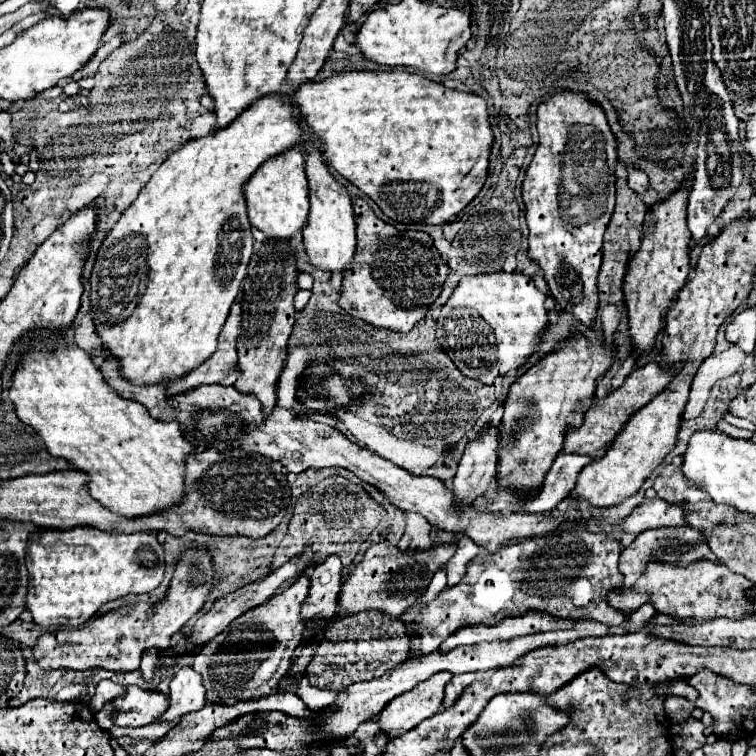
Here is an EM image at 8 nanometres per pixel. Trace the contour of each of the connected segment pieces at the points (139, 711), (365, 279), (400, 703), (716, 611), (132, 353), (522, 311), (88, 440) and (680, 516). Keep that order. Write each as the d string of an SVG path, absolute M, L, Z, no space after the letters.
M129 685L125 697L113 699L117 709L115 723L121 727L141 727L157 721L169 705L169 695L159 691L145 691L137 685Z
M355 199L353 209L357 223L357 251L351 269L343 273L339 305L349 315L373 327L409 333L441 295L451 269L441 259L427 233L395 229L381 221L365 199Z
M435 673L427 681L415 685L411 691L401 693L389 701L377 715L377 725L387 737L399 737L419 725L423 719L435 715L443 703L445 683L451 673Z
M651 559L647 563L645 573L633 585L633 591L647 593L657 613L693 623L693 621L703 621L703 619L713 619L713 617L739 619L747 615L753 609L745 597L745 591L751 585L753 583L747 577L737 575L729 571L725 565L709 561L709 559L697 559L685 567Z
M343 71L335 73L323 81L309 81L303 83L295 93L283 95L283 93L271 93L261 97L259 101L253 101L251 107L247 107L237 119L231 121L231 125L211 131L205 137L191 139L185 145L181 145L177 151L171 151L169 157L159 165L159 169L151 175L147 185L141 189L137 199L129 205L129 209L119 217L115 223L115 229L109 231L105 241L99 247L99 255L93 265L91 273L91 309L93 309L93 323L97 327L99 337L103 339L105 347L111 351L113 357L121 361L123 375L133 383L161 383L161 381L173 381L175 377L181 377L181 373L189 373L193 367L201 365L207 357L213 355L217 349L217 337L225 325L225 319L229 315L229 307L233 305L239 285L245 277L249 259L253 255L253 235L251 235L251 223L247 217L247 205L243 195L243 185L253 177L255 169L259 169L265 161L285 153L287 149L301 147L303 149L303 135L305 127L311 129L311 133L319 139L319 149L323 151L323 159L329 167L333 167L339 175L343 175L347 181L357 185L367 197L371 197L381 211L397 221L397 223L431 223L431 225L443 225L451 221L483 187L487 177L487 165L489 165L489 149L493 143L493 133L489 127L489 113L485 99L475 93L463 93L443 87L441 83L435 83L431 79L425 79L417 73L407 71Z
M519 271L465 275L441 307L437 341L463 375L491 385L495 377L521 367L535 353L535 345L547 323L545 295L535 287L531 277Z
M47 341L35 343L15 371L9 397L15 405L17 417L43 437L47 451L53 457L69 459L75 469L85 471L91 477L91 497L117 515L141 517L167 509L171 503L179 503L183 493L183 461L193 451L193 447L183 439L179 425L157 421L143 405L119 397L107 385L101 371L97 371L91 357L77 345L51 349Z
M645 499L627 517L621 519L619 531L639 535L645 529L681 527L687 523L687 511L683 505L673 505L661 499Z

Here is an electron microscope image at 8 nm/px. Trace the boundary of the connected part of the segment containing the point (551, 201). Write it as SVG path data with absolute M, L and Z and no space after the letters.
M555 89L555 93L537 109L539 145L523 179L523 203L529 227L529 257L539 263L551 295L559 307L575 313L583 325L595 321L597 299L597 273L601 265L603 233L615 207L615 165L617 141L609 129L605 111L599 103L591 101L587 93Z

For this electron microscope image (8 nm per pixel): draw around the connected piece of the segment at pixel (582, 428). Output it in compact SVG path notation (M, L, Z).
M651 361L645 367L631 371L619 389L613 389L611 393L607 393L603 399L603 405L597 405L597 399L593 397L589 409L583 413L583 423L579 427L567 427L563 453L581 453L591 459L597 459L599 455L603 455L605 449L609 447L609 441L613 441L613 437L621 431L623 423L637 409L647 405L657 393L661 393L667 387L667 383L673 379L673 375L675 375L673 369L661 369L655 361Z

